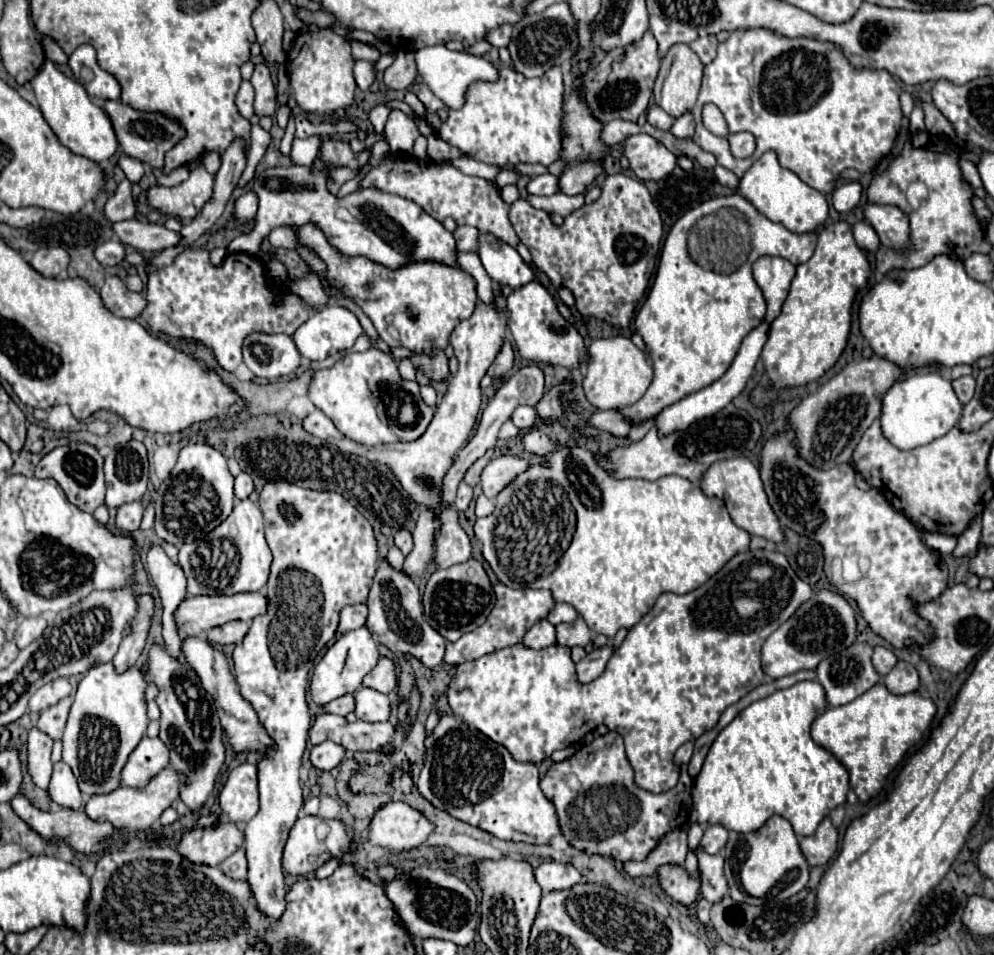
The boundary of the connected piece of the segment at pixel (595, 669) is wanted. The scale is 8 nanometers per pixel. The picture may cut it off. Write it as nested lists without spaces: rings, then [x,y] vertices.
[[[606,644],[604,648],[592,650],[590,654],[586,654],[586,656],[576,664],[576,676],[578,676],[578,680],[580,680],[582,684],[588,684],[588,682],[596,680],[596,678],[604,672],[606,662],[608,662],[608,658],[612,656],[612,652],[614,652],[612,646]]]

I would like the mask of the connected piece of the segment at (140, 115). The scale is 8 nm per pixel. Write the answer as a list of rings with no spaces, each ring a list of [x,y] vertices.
[[[106,100],[104,104],[104,112],[110,116],[112,120],[112,126],[114,126],[114,132],[116,132],[116,138],[118,138],[118,144],[120,148],[132,156],[132,158],[138,158],[142,160],[144,164],[148,166],[154,166],[154,168],[162,168],[164,164],[164,154],[184,136],[184,130],[168,120],[166,116],[162,114],[144,114],[144,112],[138,112],[126,104],[122,104],[120,100]]]

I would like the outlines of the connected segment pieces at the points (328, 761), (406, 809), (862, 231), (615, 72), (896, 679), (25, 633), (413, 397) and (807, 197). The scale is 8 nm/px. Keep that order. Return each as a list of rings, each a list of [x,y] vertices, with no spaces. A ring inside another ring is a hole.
[[[324,742],[312,748],[310,760],[316,768],[328,772],[332,768],[336,768],[342,760],[344,760],[344,748],[340,748],[340,744],[332,744],[332,742]]]
[[[388,802],[374,814],[368,838],[382,848],[404,852],[422,846],[434,828],[420,810],[404,802]]]
[[[866,220],[854,224],[854,238],[856,238],[856,244],[868,252],[876,252],[880,246],[880,240],[878,240],[874,228]]]
[[[650,30],[638,42],[606,52],[604,60],[600,60],[584,78],[586,90],[588,90],[586,100],[588,100],[588,106],[592,108],[592,114],[604,124],[608,124],[614,118],[636,122],[640,114],[644,114],[648,108],[648,100],[652,96],[660,62],[662,58],[658,54],[658,44]]]
[[[898,662],[896,668],[888,676],[884,676],[884,686],[896,696],[916,692],[920,688],[918,672],[916,672],[916,668],[912,664]]]
[[[32,616],[32,618],[24,618],[14,634],[14,640],[18,644],[18,648],[26,648],[28,644],[32,644],[46,628],[46,620],[42,616]]]
[[[370,348],[362,354],[346,352],[332,368],[316,370],[308,388],[308,398],[336,424],[336,428],[346,438],[366,446],[398,440],[416,440],[422,436],[434,414],[434,408],[428,408],[422,402],[418,384],[404,382],[392,356],[378,348]]]
[[[772,150],[762,154],[750,166],[750,170],[740,178],[738,188],[740,188],[740,194],[746,200],[750,200],[766,218],[770,218],[772,222],[784,224],[792,232],[812,232],[828,218],[828,202],[824,194],[804,184],[792,170],[784,168],[778,162],[776,152]]]

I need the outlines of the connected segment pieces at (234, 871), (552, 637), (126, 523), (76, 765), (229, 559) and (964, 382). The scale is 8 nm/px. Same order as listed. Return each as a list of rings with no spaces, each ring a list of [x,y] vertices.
[[[240,848],[238,852],[234,852],[230,858],[226,858],[220,866],[218,866],[228,878],[234,878],[234,880],[246,880],[246,854],[244,850]]]
[[[548,620],[536,622],[522,638],[522,646],[526,646],[526,648],[540,650],[540,648],[548,648],[552,644],[556,644],[556,630]]]
[[[130,502],[122,504],[116,514],[116,530],[122,534],[132,534],[140,528],[142,522],[142,504],[140,502]]]
[[[112,664],[94,666],[80,680],[62,738],[62,760],[70,764],[84,796],[108,794],[120,786],[120,772],[148,726],[144,688],[146,678],[138,668],[116,674]]]
[[[242,500],[232,514],[204,540],[184,544],[178,562],[188,578],[188,596],[216,596],[234,592],[260,592],[268,582],[272,552],[264,536],[264,516],[252,500]]]
[[[962,376],[958,380],[952,382],[956,396],[960,398],[962,404],[968,404],[968,400],[972,400],[974,396],[974,388],[976,388],[976,380],[972,376]]]

